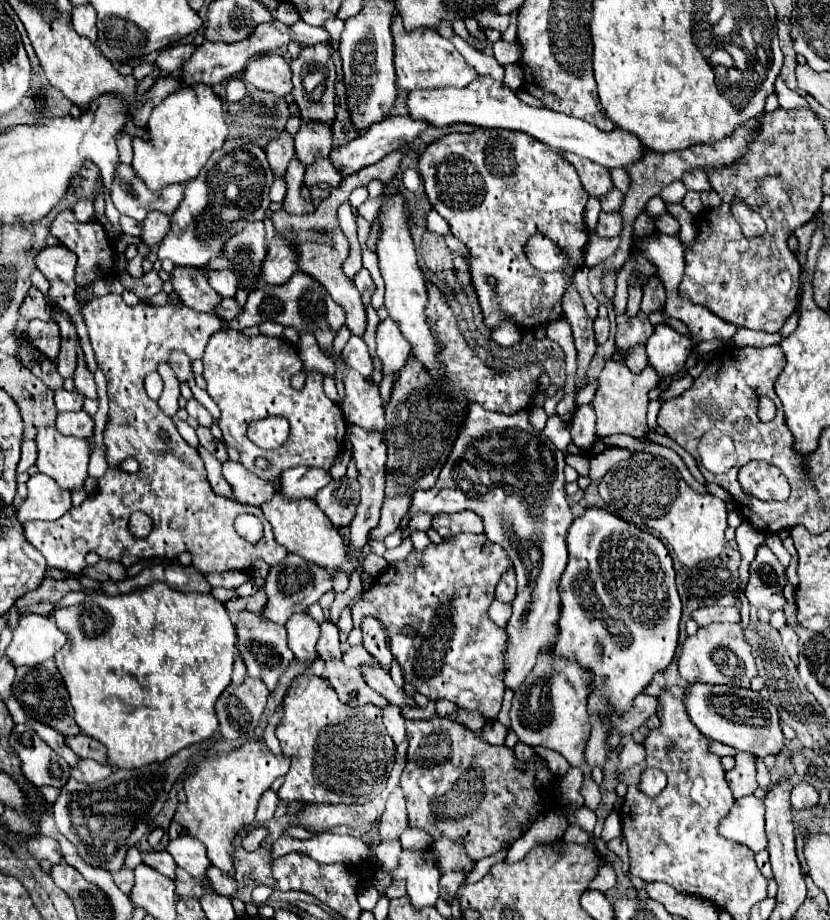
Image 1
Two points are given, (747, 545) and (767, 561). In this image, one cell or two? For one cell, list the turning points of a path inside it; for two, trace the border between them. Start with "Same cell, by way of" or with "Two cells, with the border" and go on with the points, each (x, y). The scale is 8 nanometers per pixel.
Two cells, with the border (743, 593), (749, 583), (749, 570), (751, 562), (755, 559), (757, 548), (765, 543)

